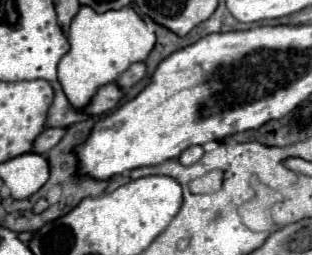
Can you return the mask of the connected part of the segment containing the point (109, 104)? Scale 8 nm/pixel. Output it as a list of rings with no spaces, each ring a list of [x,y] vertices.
[[[111,82],[111,84],[105,84],[97,90],[97,94],[93,96],[93,100],[89,102],[89,106],[83,110],[87,114],[93,114],[93,116],[99,116],[99,114],[105,114],[109,110],[113,110],[117,106],[117,102],[123,98],[123,90]]]

